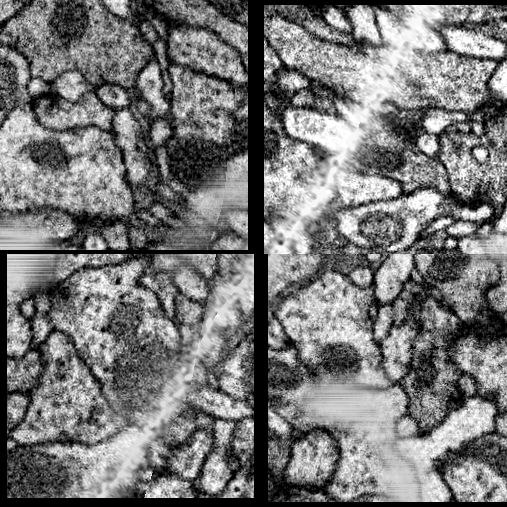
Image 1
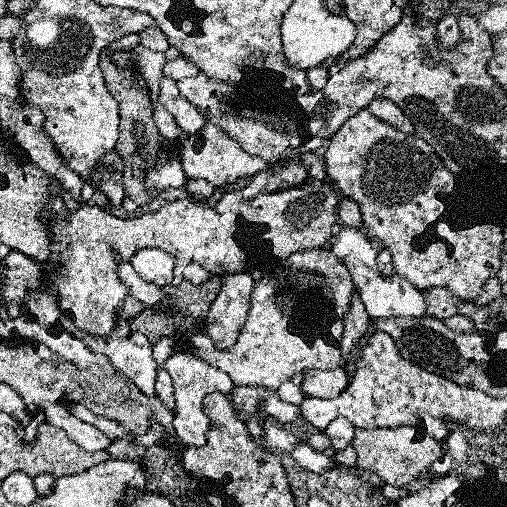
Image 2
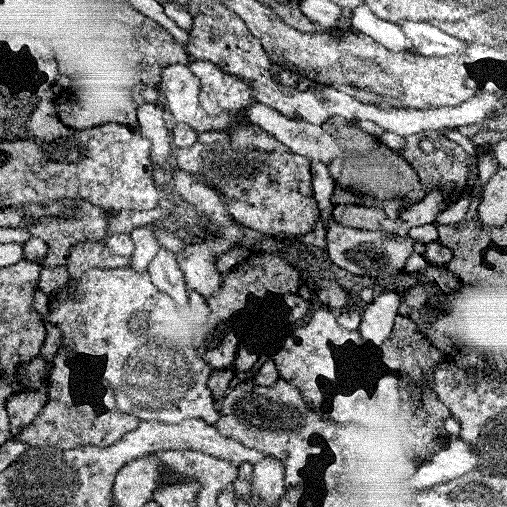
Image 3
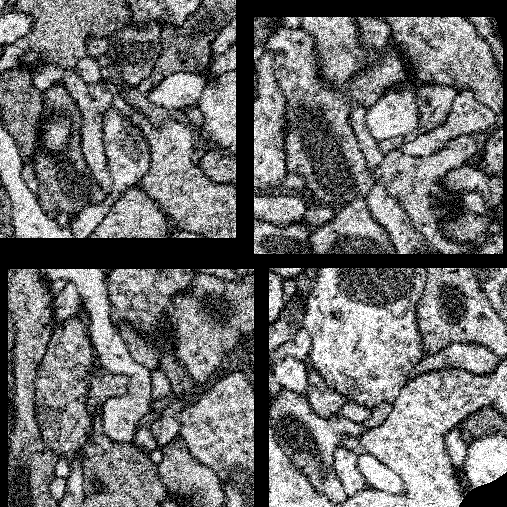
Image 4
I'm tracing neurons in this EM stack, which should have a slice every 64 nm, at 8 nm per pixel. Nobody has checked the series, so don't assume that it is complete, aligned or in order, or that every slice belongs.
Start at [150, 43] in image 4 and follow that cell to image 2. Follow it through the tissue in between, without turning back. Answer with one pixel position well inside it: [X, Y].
[107, 177]

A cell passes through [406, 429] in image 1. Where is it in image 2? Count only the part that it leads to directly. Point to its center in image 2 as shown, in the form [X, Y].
[57, 45]

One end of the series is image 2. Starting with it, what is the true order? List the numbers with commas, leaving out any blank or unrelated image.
2, 4, 3, 1

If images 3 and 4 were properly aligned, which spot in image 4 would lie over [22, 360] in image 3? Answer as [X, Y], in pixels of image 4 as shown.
[443, 388]

